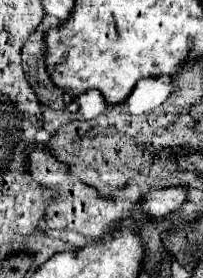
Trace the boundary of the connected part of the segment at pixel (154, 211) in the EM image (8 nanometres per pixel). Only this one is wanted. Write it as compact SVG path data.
M160 189L160 191L150 191L144 195L144 213L152 217L164 217L166 213L182 207L186 201L186 189Z

